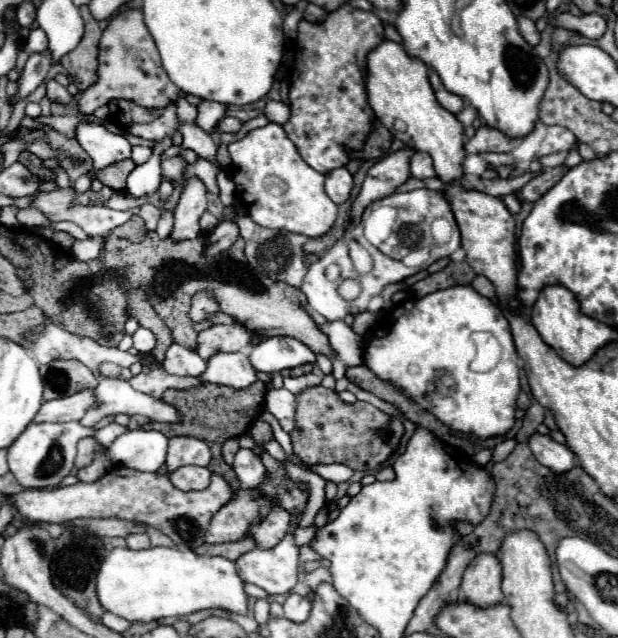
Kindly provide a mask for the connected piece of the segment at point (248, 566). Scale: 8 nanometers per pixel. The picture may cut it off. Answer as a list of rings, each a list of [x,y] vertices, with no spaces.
[[[288,531],[284,539],[274,545],[272,549],[254,549],[250,553],[244,553],[238,559],[238,573],[242,573],[242,579],[246,583],[254,583],[262,587],[268,595],[284,595],[290,593],[294,587],[292,581],[296,581],[296,565],[298,565],[298,551],[300,547],[294,541],[294,535]]]

